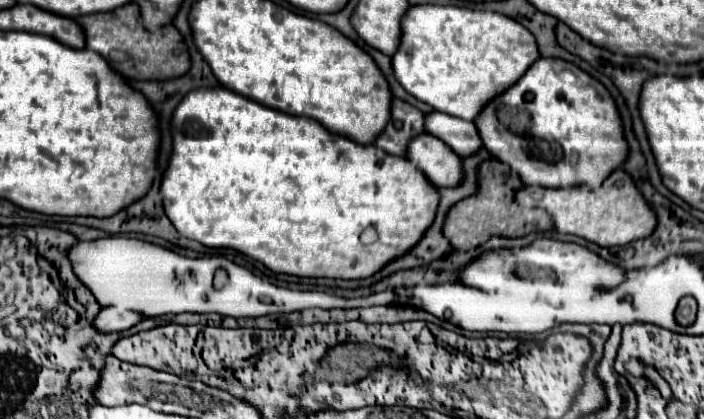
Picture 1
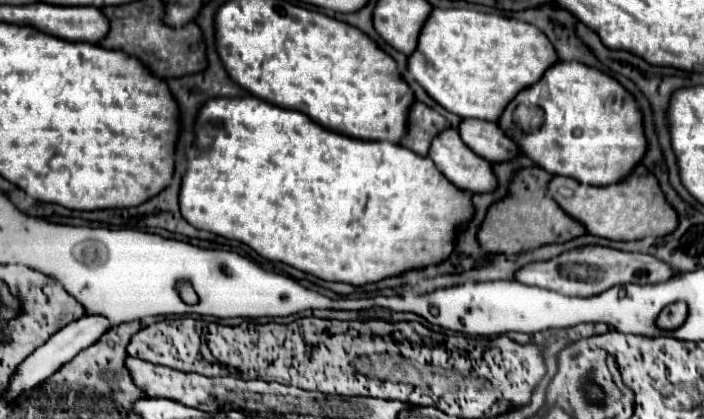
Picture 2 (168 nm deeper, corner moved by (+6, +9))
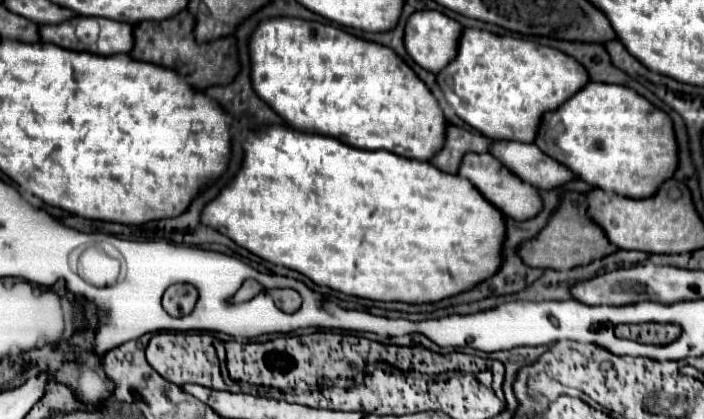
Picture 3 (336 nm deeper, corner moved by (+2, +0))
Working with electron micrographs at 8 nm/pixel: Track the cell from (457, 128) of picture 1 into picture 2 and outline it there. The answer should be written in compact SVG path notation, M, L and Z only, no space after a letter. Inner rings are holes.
M462 120L458 132L466 146L470 146L478 156L484 156L488 162L508 162L520 156L518 146L506 136L506 132L496 122L482 120Z

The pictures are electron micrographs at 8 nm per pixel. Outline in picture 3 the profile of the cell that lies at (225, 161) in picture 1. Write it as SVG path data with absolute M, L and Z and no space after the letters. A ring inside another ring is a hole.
M284 125L258 127L256 131L248 131L242 141L242 149L244 149L244 159L242 159L240 171L228 181L228 185L216 195L216 199L204 205L200 213L200 223L220 231L222 235L230 237L236 245L248 249L250 253L258 255L264 261L270 261L274 265L282 265L282 267L288 267L306 275L316 285L324 285L334 291L372 299L372 301L434 303L434 301L440 301L444 297L456 295L460 291L474 287L478 281L484 281L486 277L496 273L496 269L500 267L500 247L504 241L504 217L494 205L490 205L480 195L478 189L474 189L474 185L470 185L468 179L462 179L460 175L446 175L434 165L430 165L428 161L404 159L390 151L362 151L362 149L344 145L334 137L302 133Z

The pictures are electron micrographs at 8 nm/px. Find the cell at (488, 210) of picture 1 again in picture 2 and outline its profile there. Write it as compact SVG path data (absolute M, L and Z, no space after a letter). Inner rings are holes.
M522 168L516 174L510 198L494 204L488 210L482 230L478 232L482 248L494 254L522 254L548 244L564 244L586 234L584 224L568 214L564 216L564 210L552 198L548 198L548 194L544 194L542 184L546 184L546 180L552 180L552 176L540 168Z

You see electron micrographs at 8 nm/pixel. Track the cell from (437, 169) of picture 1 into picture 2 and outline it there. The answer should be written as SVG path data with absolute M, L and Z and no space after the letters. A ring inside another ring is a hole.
M456 128L444 130L440 136L434 138L430 158L434 160L438 170L460 190L484 194L492 192L498 186L492 164L474 154L462 142Z

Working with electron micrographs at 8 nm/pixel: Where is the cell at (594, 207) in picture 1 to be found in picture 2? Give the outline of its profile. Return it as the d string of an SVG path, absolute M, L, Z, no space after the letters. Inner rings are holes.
M636 166L628 180L614 186L588 186L566 176L554 176L550 182L550 196L560 204L560 208L572 218L578 218L590 234L608 240L644 240L672 234L674 228L678 228L678 214L662 192L660 222L660 192L662 190L656 176L644 166Z

